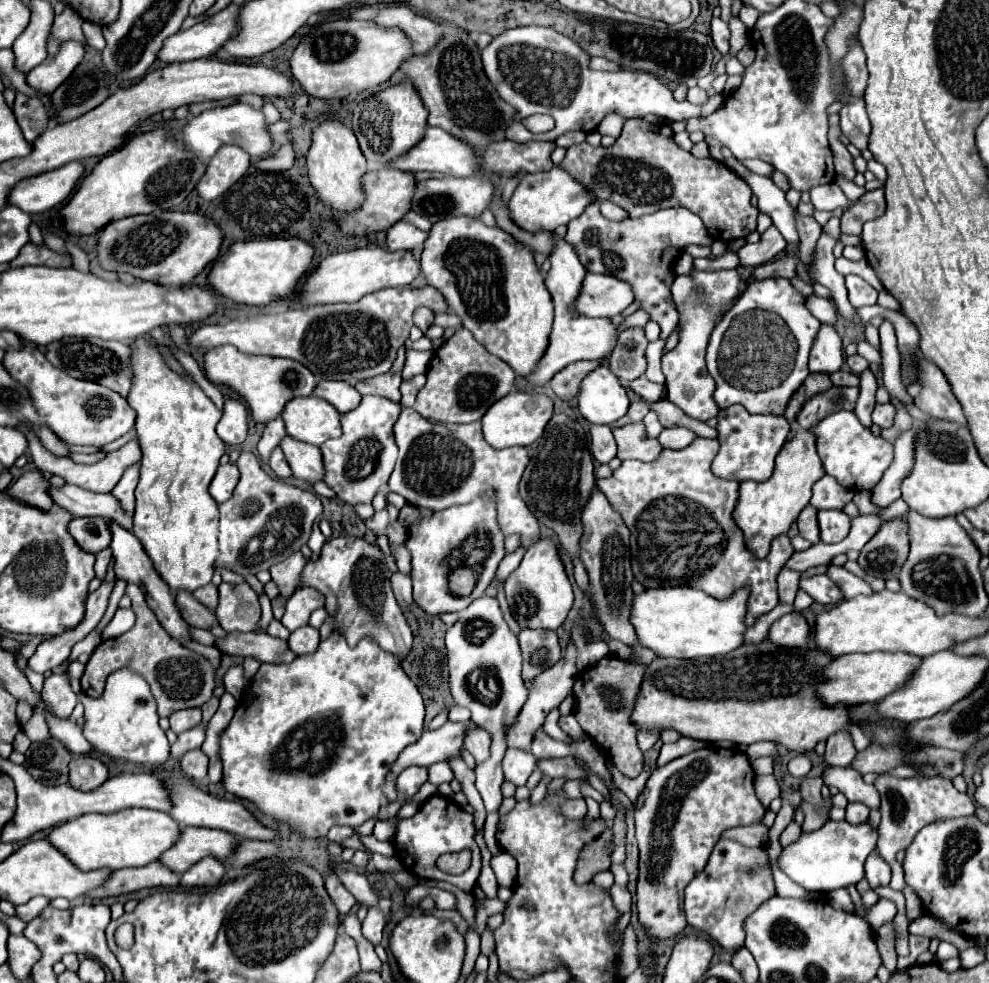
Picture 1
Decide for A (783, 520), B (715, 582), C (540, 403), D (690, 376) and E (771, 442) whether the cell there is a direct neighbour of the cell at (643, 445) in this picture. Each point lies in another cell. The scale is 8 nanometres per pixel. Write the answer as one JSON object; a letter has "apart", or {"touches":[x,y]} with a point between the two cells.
{"A":"apart","B":{"touches":[642,460]},"C":"apart","D":"apart","E":"apart"}

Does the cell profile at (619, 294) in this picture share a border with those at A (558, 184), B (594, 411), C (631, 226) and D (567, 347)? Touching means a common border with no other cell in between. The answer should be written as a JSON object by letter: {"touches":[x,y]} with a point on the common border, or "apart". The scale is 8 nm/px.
{"A":"apart","B":"apart","C":{"touches":[618,279]},"D":{"touches":[581,312]}}

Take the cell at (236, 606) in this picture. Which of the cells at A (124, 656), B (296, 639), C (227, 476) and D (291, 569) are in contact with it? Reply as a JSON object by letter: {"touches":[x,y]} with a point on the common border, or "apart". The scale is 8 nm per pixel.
{"A":"apart","B":"apart","C":"apart","D":"apart"}

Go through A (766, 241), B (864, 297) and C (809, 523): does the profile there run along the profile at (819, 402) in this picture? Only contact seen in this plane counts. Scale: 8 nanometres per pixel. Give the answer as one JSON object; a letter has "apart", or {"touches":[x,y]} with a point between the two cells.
{"A":"apart","B":"apart","C":"apart"}

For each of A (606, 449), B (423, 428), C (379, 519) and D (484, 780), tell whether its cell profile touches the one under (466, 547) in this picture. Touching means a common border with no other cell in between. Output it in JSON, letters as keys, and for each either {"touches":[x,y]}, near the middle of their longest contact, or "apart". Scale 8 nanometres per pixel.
{"A":"apart","B":{"touches":[473,499]},"C":"apart","D":{"touches":[470,602]}}

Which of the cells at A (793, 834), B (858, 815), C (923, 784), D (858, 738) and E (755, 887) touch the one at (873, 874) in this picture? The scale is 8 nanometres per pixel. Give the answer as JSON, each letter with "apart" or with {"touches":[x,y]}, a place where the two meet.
{"A":"apart","B":"apart","C":{"touches":[888,863]},"D":"apart","E":"apart"}

